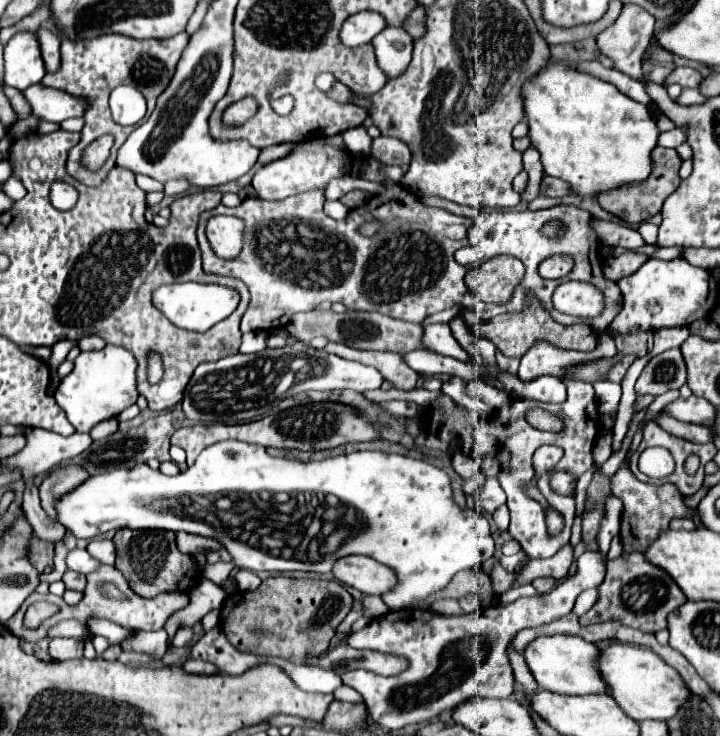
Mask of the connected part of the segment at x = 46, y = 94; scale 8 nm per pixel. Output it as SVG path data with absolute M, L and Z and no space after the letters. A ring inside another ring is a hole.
M41 83L28 87L23 91L23 95L33 107L33 115L25 121L19 121L11 127L9 137L21 137L27 131L33 131L41 119L61 123L69 117L83 117L87 111L87 99L79 99L75 95L67 95L63 91L45 87Z

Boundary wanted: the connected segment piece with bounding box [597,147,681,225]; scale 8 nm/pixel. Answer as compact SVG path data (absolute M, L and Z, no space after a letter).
M655 147L651 151L651 165L653 165L653 171L651 175L645 179L645 181L639 181L639 183L631 183L631 185L621 185L613 191L603 191L601 195L597 195L597 201L599 205L605 209L605 211L611 211L613 215L617 215L619 219L623 219L625 223L631 223L631 225L637 225L637 223L643 223L645 219L657 215L661 211L661 205L663 201L679 187L681 179L679 179L679 167L681 167L681 159L677 155L675 149L665 149L665 147Z

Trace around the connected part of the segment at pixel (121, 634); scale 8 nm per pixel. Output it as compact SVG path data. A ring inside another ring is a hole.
M93 621L91 629L95 635L103 635L111 645L119 645L129 635L129 629L123 629L111 621Z

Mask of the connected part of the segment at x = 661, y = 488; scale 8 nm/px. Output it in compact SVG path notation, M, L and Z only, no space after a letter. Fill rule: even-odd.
M624 461L619 467L619 471L611 477L611 493L617 495L625 509L623 509L623 517L621 517L621 541L623 541L623 553L631 553L631 551L639 551L643 553L647 549L647 545L659 537L661 531L665 531L669 527L669 521L673 517L691 517L695 511L687 509L683 503L683 495L679 493L679 489L671 483L663 483L663 485L649 485L649 483L641 483L635 479L635 475L631 473L631 469L625 465Z

